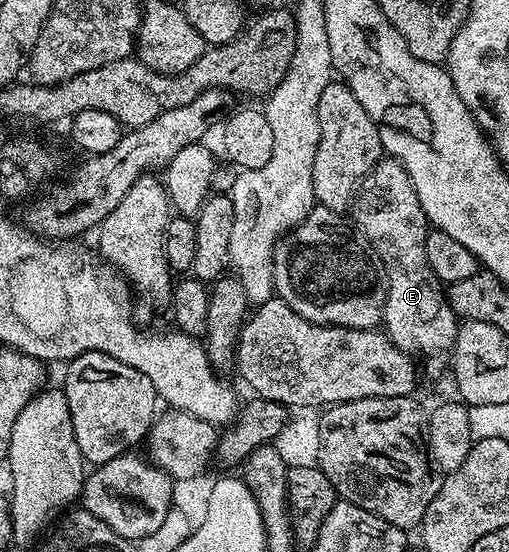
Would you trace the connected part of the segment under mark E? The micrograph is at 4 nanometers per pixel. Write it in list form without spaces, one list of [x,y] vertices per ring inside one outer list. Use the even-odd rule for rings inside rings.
[[[382,157],[357,185],[351,203],[351,218],[365,241],[373,247],[385,275],[383,332],[395,348],[425,361],[425,370],[437,378],[446,373],[457,339],[459,319],[449,307],[442,282],[427,264],[425,213],[415,196],[411,176],[395,158]]]

